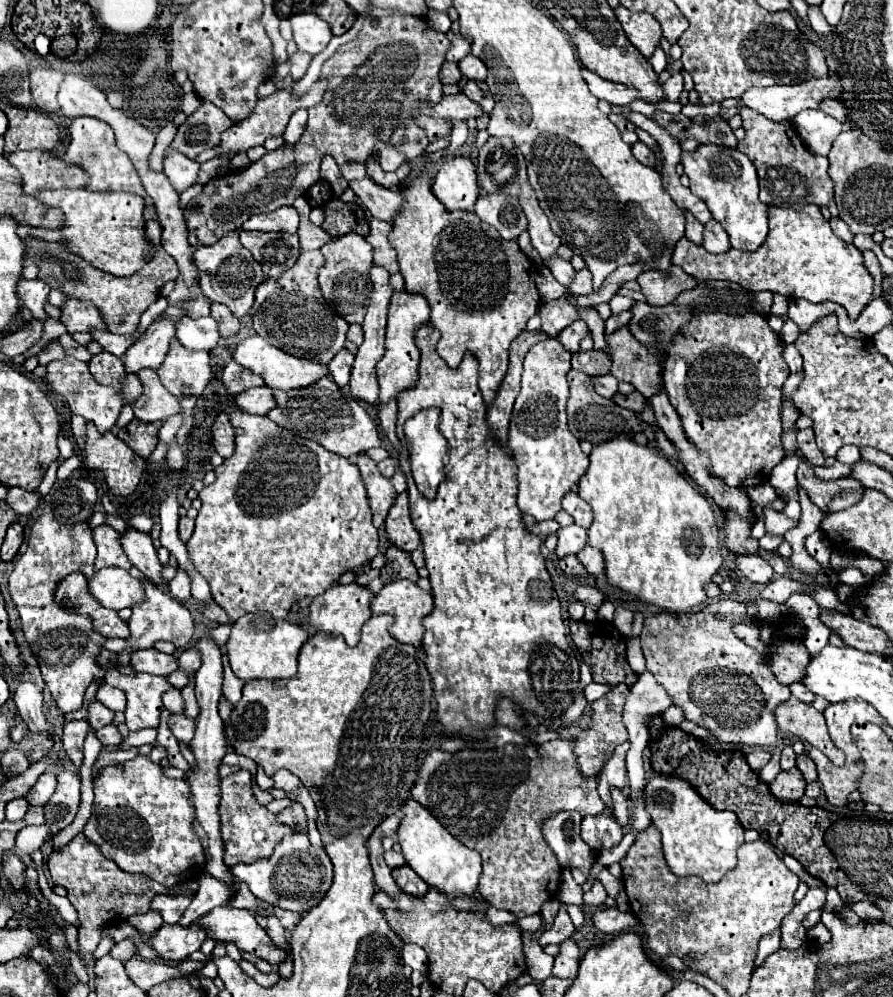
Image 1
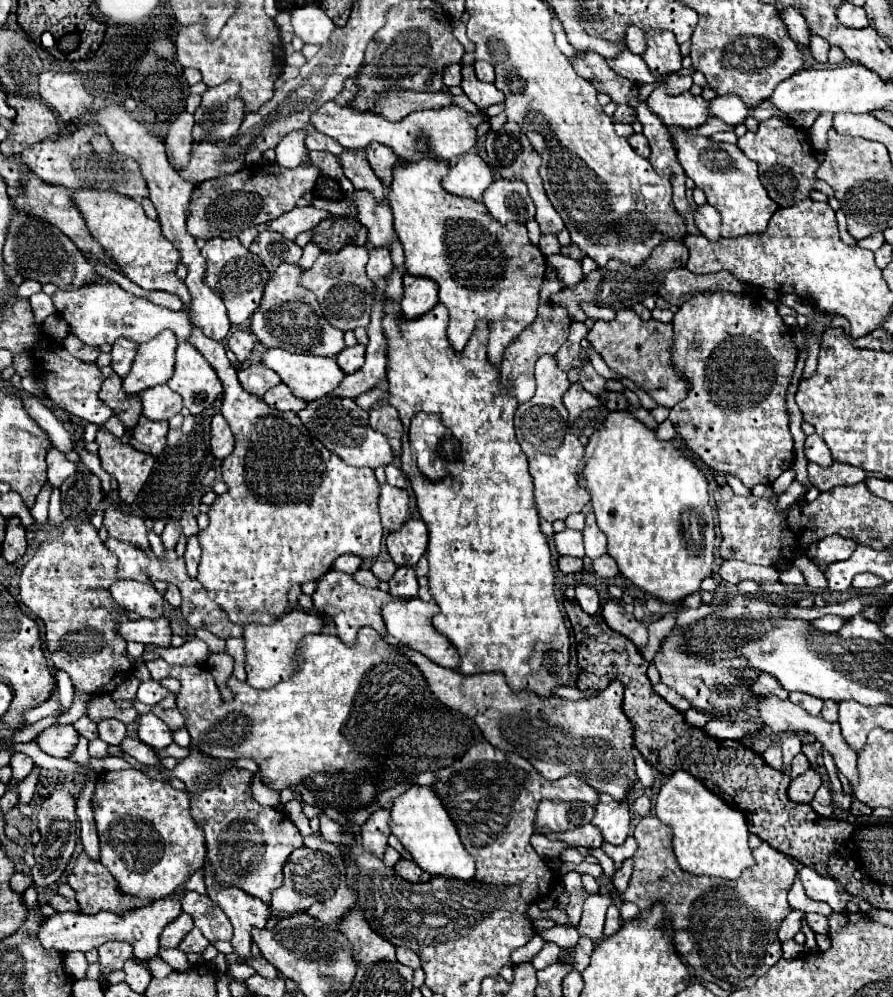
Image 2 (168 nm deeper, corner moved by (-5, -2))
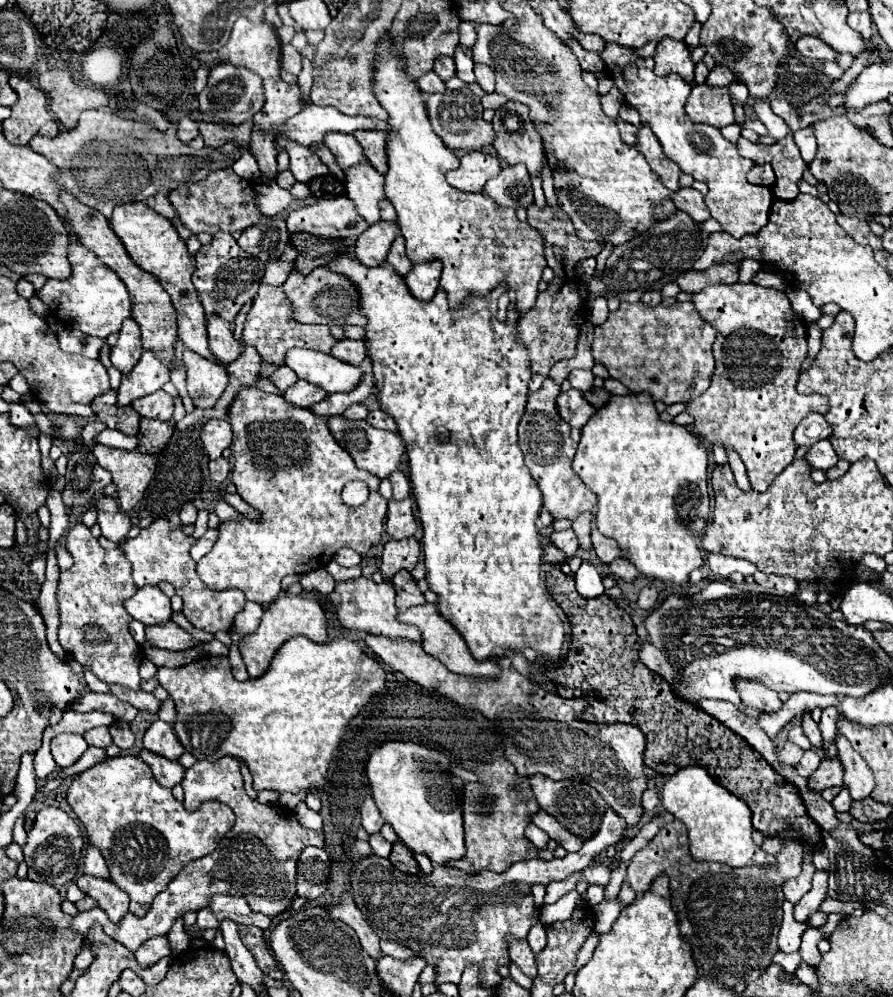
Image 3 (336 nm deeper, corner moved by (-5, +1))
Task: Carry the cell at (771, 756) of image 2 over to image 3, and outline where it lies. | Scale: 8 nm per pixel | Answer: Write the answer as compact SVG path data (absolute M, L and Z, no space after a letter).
M790 741L784 745L784 749L778 751L778 759L784 765L796 765L800 761L800 757L804 755L804 751L798 745L792 745Z

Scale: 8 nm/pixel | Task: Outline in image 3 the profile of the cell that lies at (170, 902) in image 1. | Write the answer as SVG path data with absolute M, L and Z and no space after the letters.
M220 895L220 897L214 897L208 907L214 911L218 921L232 919L234 923L242 923L242 925L256 925L262 931L272 925L272 917L252 911L244 897Z

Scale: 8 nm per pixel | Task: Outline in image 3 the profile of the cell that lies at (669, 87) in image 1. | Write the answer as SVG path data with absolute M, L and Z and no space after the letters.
M606 43L600 59L604 61L626 103L640 113L640 123L650 127L652 133L658 137L666 157L674 161L682 173L690 173L696 181L704 181L708 185L708 195L704 197L704 201L712 217L724 227L724 231L736 239L748 233L758 233L760 227L768 223L772 193L768 187L750 185L746 181L746 173L754 167L754 163L740 157L736 145L726 141L720 135L720 129L706 123L694 123L690 121L690 117L686 117L684 105L692 85L688 85L676 73L658 77L654 73L652 57L640 57L636 55L636 51L624 45Z

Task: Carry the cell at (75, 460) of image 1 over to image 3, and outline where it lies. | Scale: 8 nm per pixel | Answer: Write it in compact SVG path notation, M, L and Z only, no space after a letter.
M108 428L98 434L95 437L95 441L96 443L98 442L109 447L125 449L128 451L137 450L139 446L137 437L127 436L118 430Z

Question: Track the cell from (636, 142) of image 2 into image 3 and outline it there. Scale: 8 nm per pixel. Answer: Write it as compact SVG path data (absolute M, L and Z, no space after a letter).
M616 117L616 123L618 123L618 131L620 131L620 137L624 143L628 145L636 145L636 133L638 133L638 127L622 121L620 117Z

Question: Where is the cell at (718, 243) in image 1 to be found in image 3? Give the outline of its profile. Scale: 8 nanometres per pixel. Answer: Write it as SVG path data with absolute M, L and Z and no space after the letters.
M680 187L678 191L674 191L672 193L672 201L674 201L674 205L678 209L686 211L698 223L710 219L710 211L704 205L704 197L696 189L692 189L692 187Z

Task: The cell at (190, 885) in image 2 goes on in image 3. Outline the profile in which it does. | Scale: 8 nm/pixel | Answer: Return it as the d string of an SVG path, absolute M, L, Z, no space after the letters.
M226 755L216 763L208 761L196 761L184 775L182 783L184 787L184 807L190 811L198 809L202 801L220 801L226 803L234 815L236 825L230 829L220 845L206 857L200 857L196 861L190 861L178 877L162 891L156 901L152 903L146 917L138 919L132 913L120 921L120 925L114 925L106 913L96 907L86 913L78 913L72 923L72 931L80 933L82 937L88 935L92 923L100 923L104 927L104 933L112 937L114 941L122 943L124 947L136 951L146 939L156 935L166 935L170 927L174 925L178 915L184 915L186 911L200 911L202 907L212 901L216 895L238 895L244 897L250 905L250 909L276 917L284 911L290 911L294 899L296 899L296 863L300 853L306 847L324 847L324 833L306 829L298 823L292 809L282 805L262 805L258 801L252 801L244 791L244 781L240 773L240 763L236 757Z

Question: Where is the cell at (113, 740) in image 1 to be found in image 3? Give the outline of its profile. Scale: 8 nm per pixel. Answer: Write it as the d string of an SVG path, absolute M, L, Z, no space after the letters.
M146 749L140 753L140 759L148 761L148 765L150 765L152 773L154 773L156 781L158 781L162 787L172 789L172 787L178 785L178 783L182 781L182 777L184 777L184 767L182 767L178 761L168 761L168 759L160 757L160 755L152 755L152 753L146 751Z

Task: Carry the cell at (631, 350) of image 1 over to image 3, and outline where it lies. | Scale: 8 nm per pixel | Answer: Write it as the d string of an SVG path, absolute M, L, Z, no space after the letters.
M642 301L638 303L620 303L620 309L610 313L608 319L596 327L592 353L596 363L602 363L610 377L622 381L634 393L650 393L654 399L664 401L666 405L674 405L680 401L692 401L700 397L708 385L710 375L714 373L714 355L712 343L716 339L716 329L706 323L698 313L696 307L688 303L676 303L670 307L656 305L650 307Z

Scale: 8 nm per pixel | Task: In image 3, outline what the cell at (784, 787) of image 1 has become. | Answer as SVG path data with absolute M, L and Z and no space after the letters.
M824 757L820 767L814 771L814 775L808 781L808 787L814 791L824 791L828 787L834 785L842 785L842 775L844 775L844 767L840 765L840 759L828 759Z

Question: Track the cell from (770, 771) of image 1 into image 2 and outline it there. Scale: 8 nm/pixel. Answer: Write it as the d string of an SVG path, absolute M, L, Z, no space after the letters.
M788 736L784 742L782 742L782 760L784 760L784 768L782 772L788 774L788 768L790 768L790 762L792 758L802 750L802 744L800 744L800 738L798 736Z

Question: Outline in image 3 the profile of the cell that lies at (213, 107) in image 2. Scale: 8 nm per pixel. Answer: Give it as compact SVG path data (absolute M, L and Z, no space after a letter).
M220 63L210 71L208 85L198 97L202 113L222 119L222 121L228 121L232 125L240 125L240 123L250 121L252 115L262 109L264 101L266 101L264 87L262 87L262 81L258 79L258 75L244 69L244 67L228 65L228 63Z

